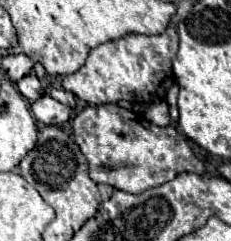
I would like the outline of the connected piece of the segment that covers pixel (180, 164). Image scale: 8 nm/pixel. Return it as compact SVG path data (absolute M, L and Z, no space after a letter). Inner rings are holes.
M96 105L80 111L74 121L74 141L88 159L90 179L94 183L112 185L126 193L142 193L146 189L172 181L178 173L204 175L204 163L192 153L184 135L174 127L156 127L144 117L118 105Z

